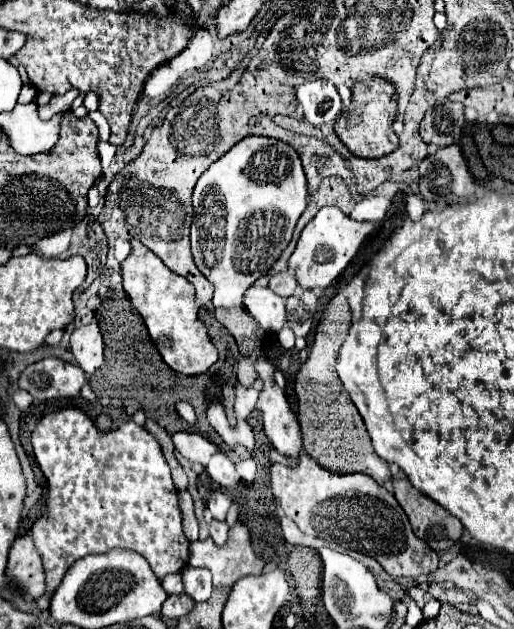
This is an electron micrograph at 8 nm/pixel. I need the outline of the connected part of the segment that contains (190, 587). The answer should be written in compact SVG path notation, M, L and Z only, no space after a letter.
M187 566L187 570L183 570L183 586L185 594L189 594L195 602L205 602L211 596L211 572Z

